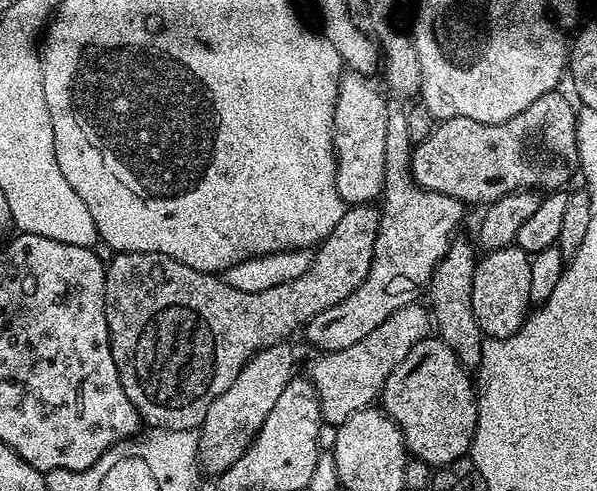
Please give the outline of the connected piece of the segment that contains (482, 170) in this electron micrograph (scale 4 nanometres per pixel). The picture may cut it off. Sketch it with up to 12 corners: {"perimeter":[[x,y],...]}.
{"perimeter":[[555,91],[499,125],[438,121],[413,146],[428,191],[481,206],[579,172]]}

